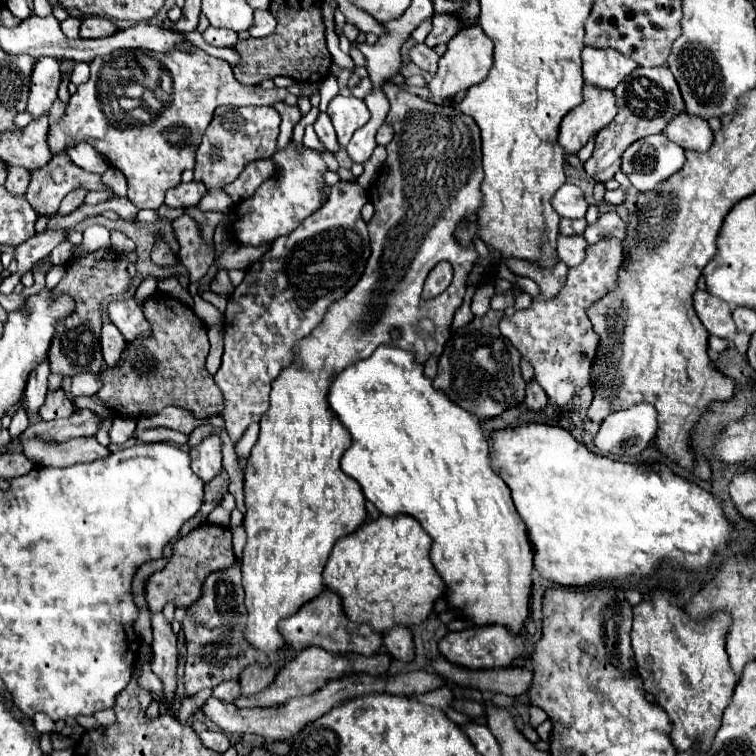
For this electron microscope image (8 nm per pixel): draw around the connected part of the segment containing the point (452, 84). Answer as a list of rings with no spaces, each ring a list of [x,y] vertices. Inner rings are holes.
[[[473,25],[471,29],[463,29],[459,31],[449,43],[447,43],[447,51],[445,55],[439,59],[439,69],[433,75],[433,79],[427,83],[429,89],[429,101],[431,103],[445,103],[447,99],[451,99],[453,95],[457,95],[459,91],[467,91],[469,87],[477,85],[479,81],[483,81],[489,73],[493,65],[493,43],[491,39],[483,33],[483,29],[479,25]]]

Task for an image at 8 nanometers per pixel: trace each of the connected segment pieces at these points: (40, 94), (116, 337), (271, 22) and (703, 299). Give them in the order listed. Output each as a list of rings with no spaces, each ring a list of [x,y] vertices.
[[[37,57],[35,69],[31,73],[31,89],[27,99],[27,113],[33,119],[47,115],[53,101],[57,99],[57,89],[61,83],[59,61],[53,57]]]
[[[105,321],[101,327],[101,349],[103,349],[103,359],[109,367],[113,367],[119,361],[123,347],[125,347],[125,339],[121,337],[119,329],[113,323]]]
[[[255,11],[255,21],[249,29],[251,37],[267,37],[275,31],[275,17],[269,11]]]
[[[695,291],[693,295],[693,307],[701,319],[701,323],[705,325],[705,329],[711,335],[717,337],[727,337],[731,333],[735,333],[735,323],[731,319],[731,311],[729,305],[725,305],[721,299],[709,295],[707,291]]]

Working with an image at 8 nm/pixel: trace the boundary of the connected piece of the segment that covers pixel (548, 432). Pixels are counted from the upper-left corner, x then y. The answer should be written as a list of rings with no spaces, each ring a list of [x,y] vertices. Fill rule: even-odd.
[[[529,423],[495,431],[491,435],[491,461],[513,491],[517,513],[527,525],[535,551],[535,569],[541,577],[565,587],[587,587],[619,579],[641,581],[651,577],[661,563],[705,569],[711,555],[725,549],[737,533],[737,527],[723,513],[719,497],[675,475],[667,465],[633,465],[597,455],[561,427]]]

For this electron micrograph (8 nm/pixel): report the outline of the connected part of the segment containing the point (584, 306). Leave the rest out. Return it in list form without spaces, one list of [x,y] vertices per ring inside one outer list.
[[[603,239],[587,247],[587,257],[581,265],[571,267],[567,281],[561,291],[547,299],[543,293],[533,297],[533,303],[527,309],[515,311],[513,317],[503,317],[499,329],[515,349],[527,359],[535,369],[535,381],[547,393],[549,403],[565,405],[573,399],[577,389],[591,383],[591,365],[597,355],[599,335],[593,331],[593,325],[587,317],[587,309],[595,305],[601,297],[617,289],[619,269],[625,261],[623,241]]]

